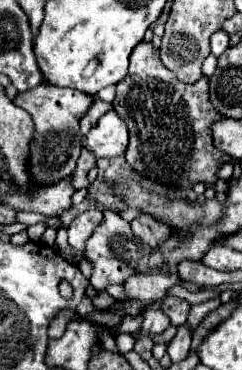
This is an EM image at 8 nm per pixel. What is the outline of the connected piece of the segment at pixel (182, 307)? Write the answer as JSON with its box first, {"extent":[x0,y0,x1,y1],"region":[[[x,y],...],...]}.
{"extent":[161,297,191,327],"region":[[[165,297],[163,303],[161,303],[161,311],[171,319],[171,325],[175,325],[175,327],[185,323],[189,307],[191,305],[187,301],[179,299],[179,297]]]}

